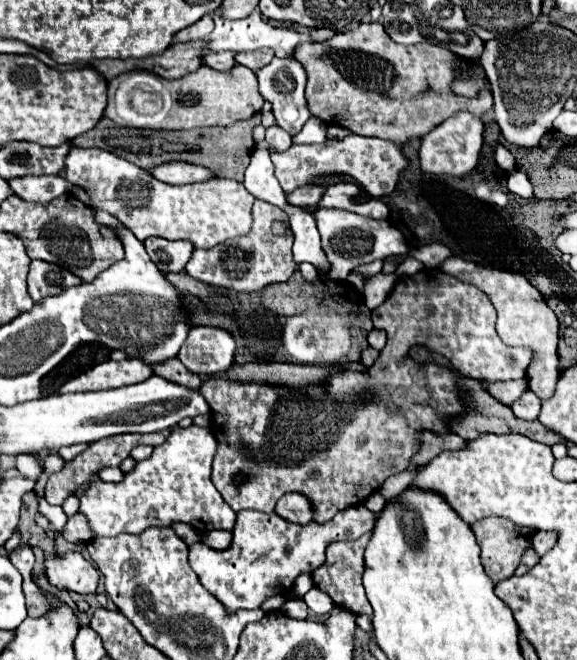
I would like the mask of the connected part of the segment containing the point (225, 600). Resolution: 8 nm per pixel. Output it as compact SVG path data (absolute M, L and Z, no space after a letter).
M363 505L347 507L323 525L315 521L295 525L275 513L239 511L231 545L225 551L215 551L205 543L193 543L189 547L189 565L197 577L201 577L201 585L223 603L225 611L257 609L265 599L287 593L299 573L313 573L321 567L331 541L359 539L363 533L369 533L373 525L375 515Z

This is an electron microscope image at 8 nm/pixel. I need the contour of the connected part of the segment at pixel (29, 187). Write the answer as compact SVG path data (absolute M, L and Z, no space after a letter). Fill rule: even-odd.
M27 175L23 179L9 179L7 183L15 191L15 195L19 195L25 201L33 201L33 203L49 203L55 197L73 189L73 185L67 183L67 179L61 175L55 175L55 177L45 175L39 179Z

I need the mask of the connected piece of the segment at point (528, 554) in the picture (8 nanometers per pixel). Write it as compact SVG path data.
M527 549L521 563L519 563L519 567L517 567L517 571L515 571L515 575L525 575L531 567L535 567L537 561L539 561L539 555L533 549Z

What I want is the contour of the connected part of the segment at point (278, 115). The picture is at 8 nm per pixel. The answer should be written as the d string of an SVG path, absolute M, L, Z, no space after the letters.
M287 57L287 59L273 59L269 65L265 65L261 71L257 71L257 79L259 79L259 93L263 95L265 101L269 101L273 105L273 113L275 113L276 124L283 127L287 133L297 135L301 131L305 121L311 117L311 111L307 107L307 99L305 99L305 71L303 67Z

